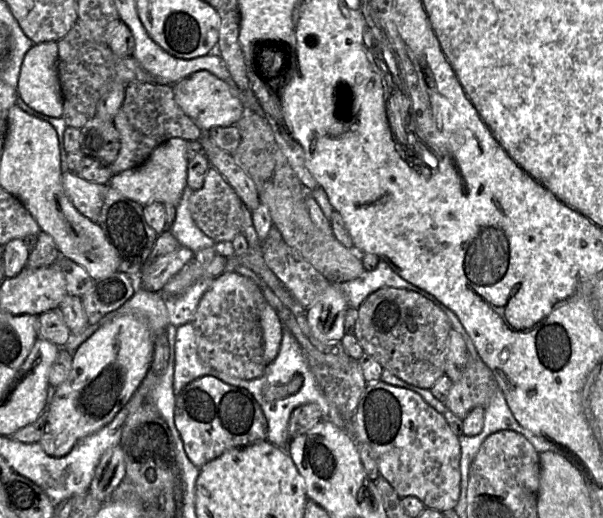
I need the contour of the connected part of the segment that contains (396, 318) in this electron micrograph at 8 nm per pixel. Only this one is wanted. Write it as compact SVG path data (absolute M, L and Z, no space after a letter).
M383 287L359 306L353 334L363 350L403 381L430 389L445 375L445 358L452 323L431 300L413 291Z

